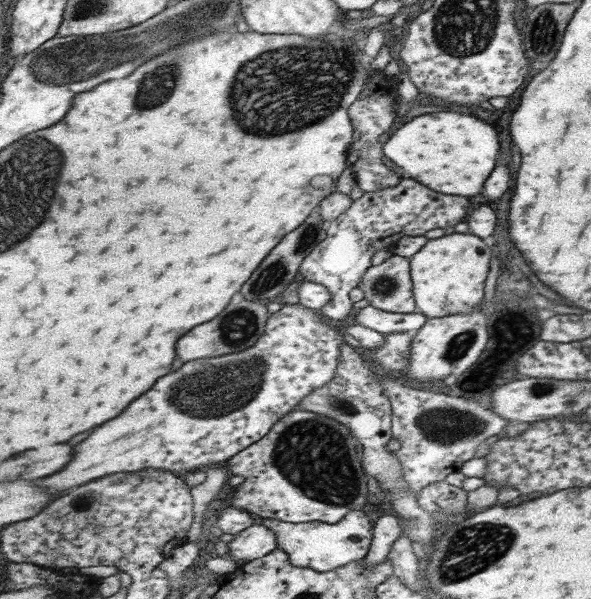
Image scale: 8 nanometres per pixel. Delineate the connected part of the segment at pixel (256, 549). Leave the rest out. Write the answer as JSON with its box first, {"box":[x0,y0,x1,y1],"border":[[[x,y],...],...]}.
{"box":[224,524,278,566],"border":[[[254,524],[246,531],[233,536],[227,543],[228,555],[224,558],[233,561],[237,566],[242,566],[243,560],[247,563],[270,555],[278,549],[277,534],[267,525]]]}

